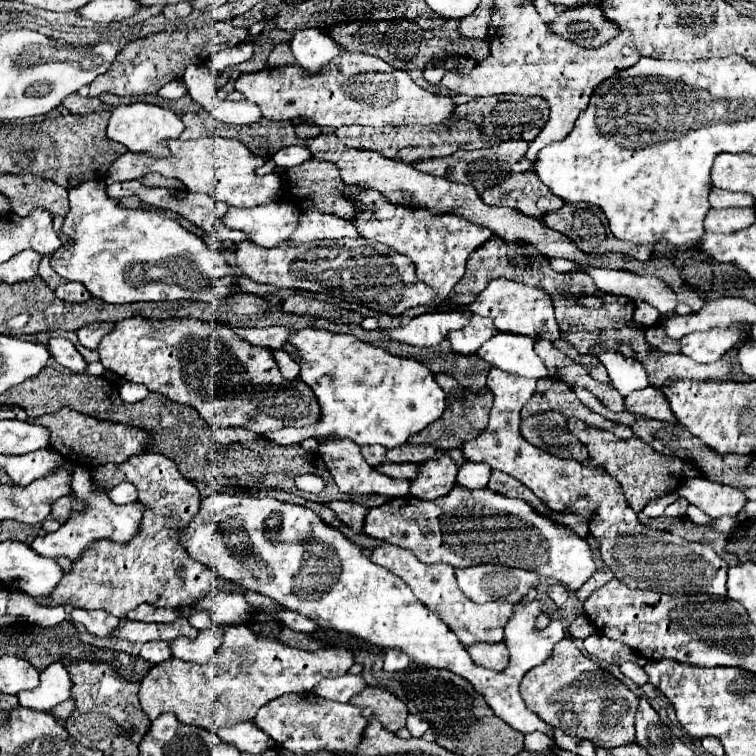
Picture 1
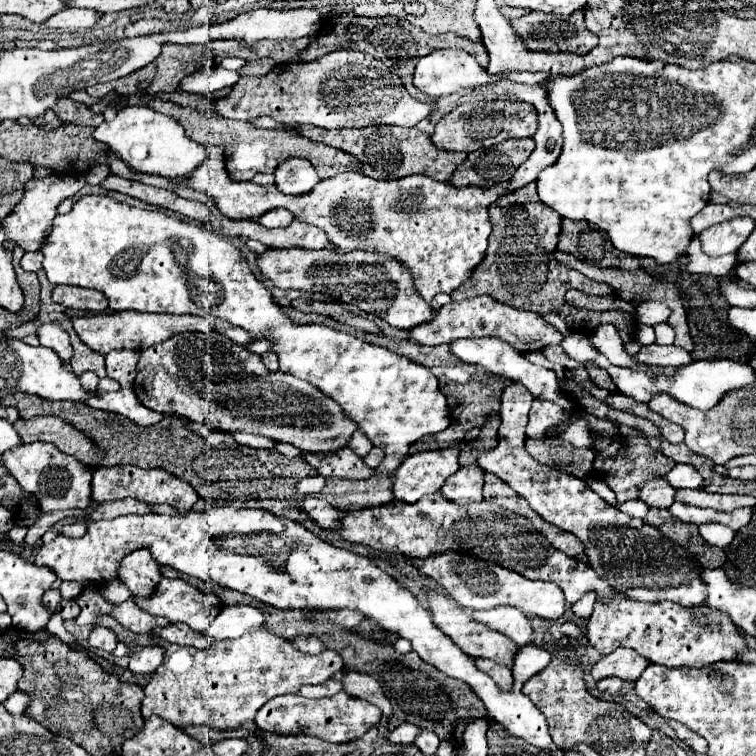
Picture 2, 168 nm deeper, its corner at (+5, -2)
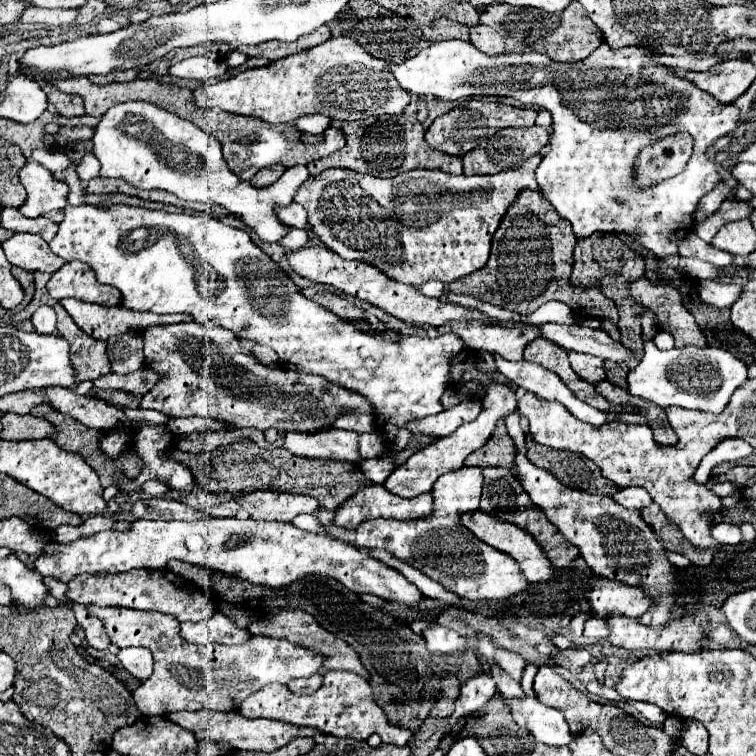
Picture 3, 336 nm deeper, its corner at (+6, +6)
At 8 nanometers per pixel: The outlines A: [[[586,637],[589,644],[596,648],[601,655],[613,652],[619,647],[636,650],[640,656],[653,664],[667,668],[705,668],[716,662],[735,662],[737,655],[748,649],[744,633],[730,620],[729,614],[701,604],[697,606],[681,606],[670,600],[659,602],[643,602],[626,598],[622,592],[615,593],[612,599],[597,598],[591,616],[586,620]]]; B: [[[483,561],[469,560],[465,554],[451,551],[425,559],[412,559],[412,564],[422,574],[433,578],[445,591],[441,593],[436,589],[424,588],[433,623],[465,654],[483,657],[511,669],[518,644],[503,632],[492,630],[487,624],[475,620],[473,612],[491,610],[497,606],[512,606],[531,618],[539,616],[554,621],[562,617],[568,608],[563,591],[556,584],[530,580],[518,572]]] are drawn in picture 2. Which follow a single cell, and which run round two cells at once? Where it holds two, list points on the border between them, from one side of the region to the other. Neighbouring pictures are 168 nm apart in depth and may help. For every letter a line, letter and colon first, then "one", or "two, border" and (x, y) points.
A: one
B: two, border (445, 591), (456, 603), (469, 608), (472, 612)

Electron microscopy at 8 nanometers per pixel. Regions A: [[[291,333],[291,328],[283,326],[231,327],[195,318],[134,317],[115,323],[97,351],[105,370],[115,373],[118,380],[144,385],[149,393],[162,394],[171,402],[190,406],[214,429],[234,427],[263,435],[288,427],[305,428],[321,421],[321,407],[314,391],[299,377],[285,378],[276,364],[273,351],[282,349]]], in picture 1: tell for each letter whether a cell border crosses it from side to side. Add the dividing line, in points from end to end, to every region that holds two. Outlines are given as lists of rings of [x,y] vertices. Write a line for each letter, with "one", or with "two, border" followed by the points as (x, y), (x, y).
A: two, border (233, 327), (232, 329), (246, 341), (273, 350)

